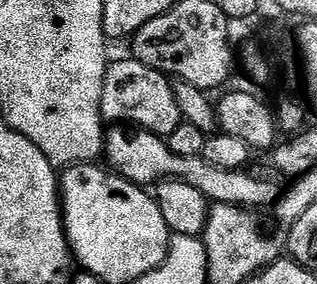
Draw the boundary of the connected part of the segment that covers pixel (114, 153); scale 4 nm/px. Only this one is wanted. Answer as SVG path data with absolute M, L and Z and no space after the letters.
M113 125L104 140L104 154L106 159L108 158L107 165L115 173L141 188L148 188L165 180L175 180L190 184L190 188L198 188L198 192L202 192L202 196L206 196L209 203L225 202L231 206L245 208L268 205L271 207L278 198L278 189L276 190L274 183L267 182L256 174L248 174L247 169L214 168L214 164L210 164L202 156L175 155L161 135L142 130L139 126Z

